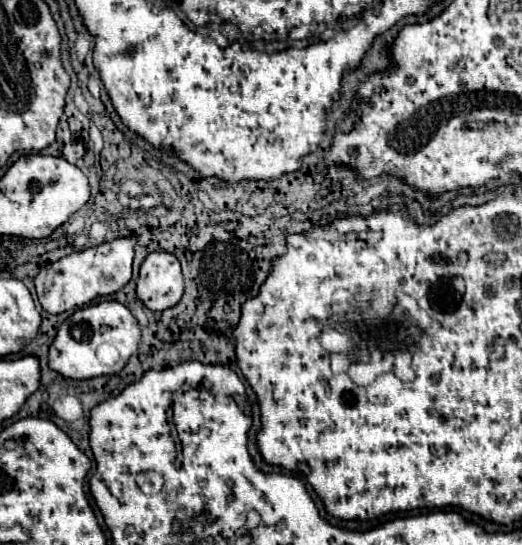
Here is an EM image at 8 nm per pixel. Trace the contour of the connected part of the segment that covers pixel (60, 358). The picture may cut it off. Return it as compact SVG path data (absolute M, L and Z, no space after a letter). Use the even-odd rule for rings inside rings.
M101 301L77 309L59 327L53 345L49 347L49 367L69 379L93 379L99 375L119 373L129 357L137 353L141 329L131 311L119 301Z

